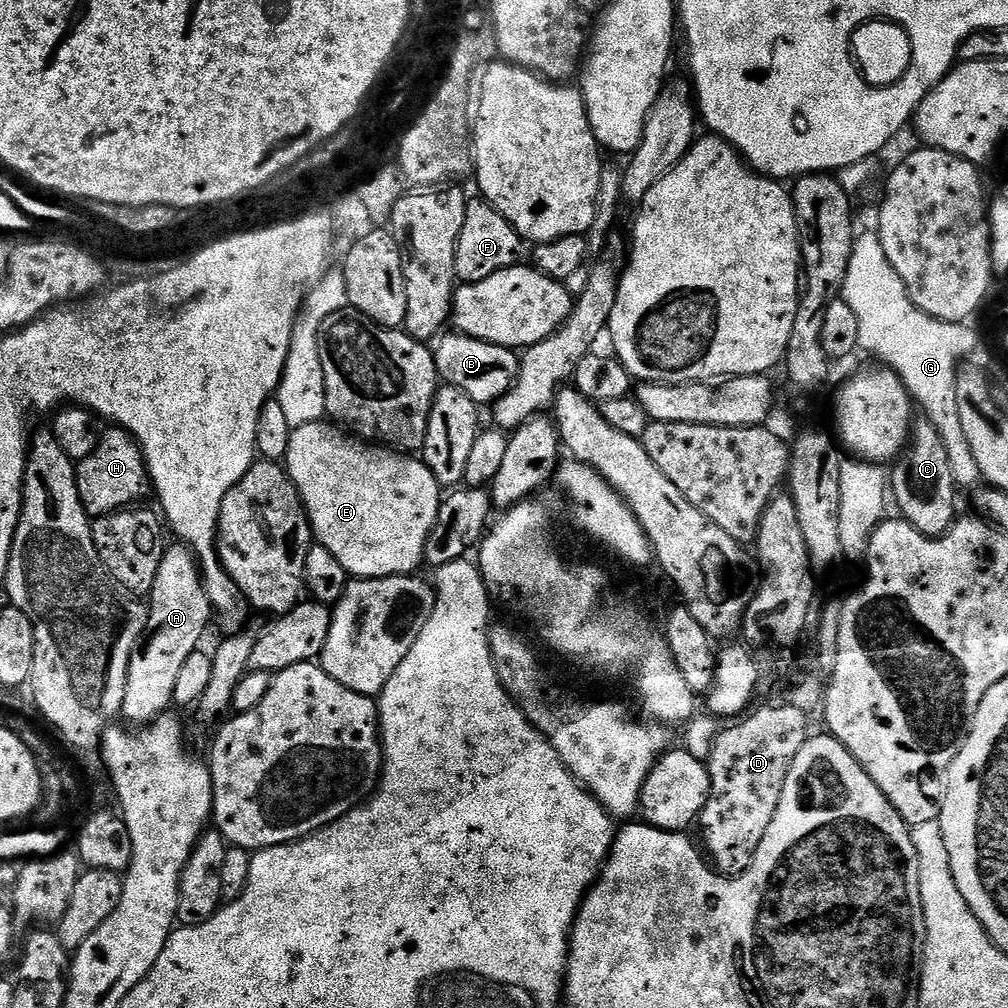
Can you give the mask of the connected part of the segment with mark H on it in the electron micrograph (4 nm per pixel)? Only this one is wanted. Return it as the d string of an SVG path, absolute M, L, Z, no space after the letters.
M108 426L101 431L100 444L86 459L76 464L76 481L78 482L78 498L82 498L82 506L88 511L89 517L95 518L115 512L118 508L135 505L144 495L149 495L150 481L148 467L144 461L144 451L131 434L124 428Z

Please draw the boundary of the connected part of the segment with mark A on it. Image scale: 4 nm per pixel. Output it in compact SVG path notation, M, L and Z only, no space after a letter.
M172 542L164 549L164 557L162 558L162 566L158 566L158 578L154 578L154 586L150 593L150 603L148 604L148 627L146 635L141 639L136 652L132 656L130 662L130 674L126 674L126 698L122 702L122 710L120 716L123 719L128 719L127 723L132 726L147 726L156 720L159 716L165 715L169 711L168 707L173 707L174 701L172 695L174 694L174 686L178 682L178 673L182 670L182 666L186 663L186 658L190 658L190 654L194 654L201 647L200 639L204 636L204 631L208 628L208 623L214 620L214 613L212 611L212 603L210 598L206 598L206 590L200 586L200 566L194 562L191 548L185 548L179 542Z

